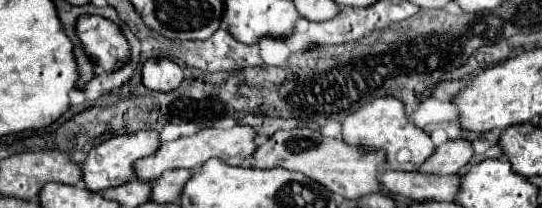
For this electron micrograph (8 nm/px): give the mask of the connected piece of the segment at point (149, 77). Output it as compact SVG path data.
M148 59L142 65L142 83L152 91L172 91L182 79L182 67L170 59Z

